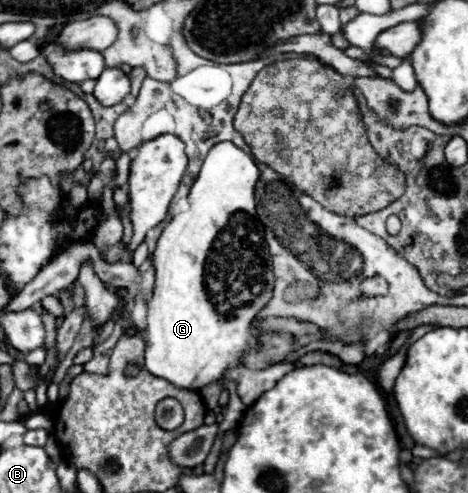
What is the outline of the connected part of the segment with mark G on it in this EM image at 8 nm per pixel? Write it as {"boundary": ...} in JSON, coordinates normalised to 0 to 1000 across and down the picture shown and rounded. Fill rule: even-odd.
{"boundary":[[[496,288],[462,292],[432,341],[419,357],[402,410],[406,422],[376,434],[359,458],[346,467],[338,483],[333,507],[325,515],[333,580],[329,600],[316,617],[316,661],[308,669],[312,690],[312,751],[338,767],[359,771],[368,783],[385,791],[432,791],[444,779],[474,775],[474,791],[491,799],[483,824],[481,852],[468,860],[466,882],[455,907],[440,929],[436,959],[455,959],[462,939],[474,917],[481,876],[504,868],[521,840],[521,819],[509,807],[504,771],[487,771],[483,755],[517,738],[517,718],[534,710],[538,686],[538,653],[577,613],[585,592],[585,548],[577,531],[577,511],[564,487],[564,458],[547,438],[547,410],[543,410],[543,377],[551,365],[551,337],[534,312],[500,296]]]}

